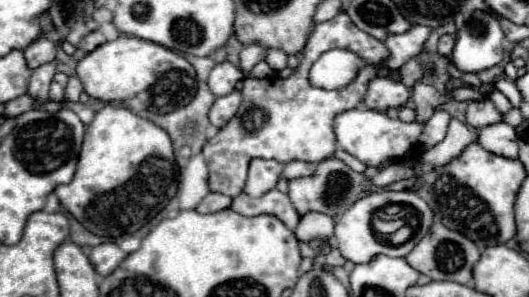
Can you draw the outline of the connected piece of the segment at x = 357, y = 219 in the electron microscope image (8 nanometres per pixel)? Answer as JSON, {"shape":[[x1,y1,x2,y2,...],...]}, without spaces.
{"shape":[[404,189,404,191,380,191,380,193,368,193,364,195,362,199,358,199,344,215,338,217,336,221,336,227,334,227,334,235,338,239,338,249,340,253,352,261,352,263,368,263,372,257,384,253,388,257,406,257,416,243,404,243,404,245,390,245,390,243,382,243,376,239,372,227,370,227,370,219,372,219,372,213,380,207,386,207,386,205,392,205,392,203,398,203,398,205,410,205,414,211,422,211,422,215,428,215,428,217,434,217,432,209,428,207,428,203,424,203,424,199,412,191,412,189]]}

